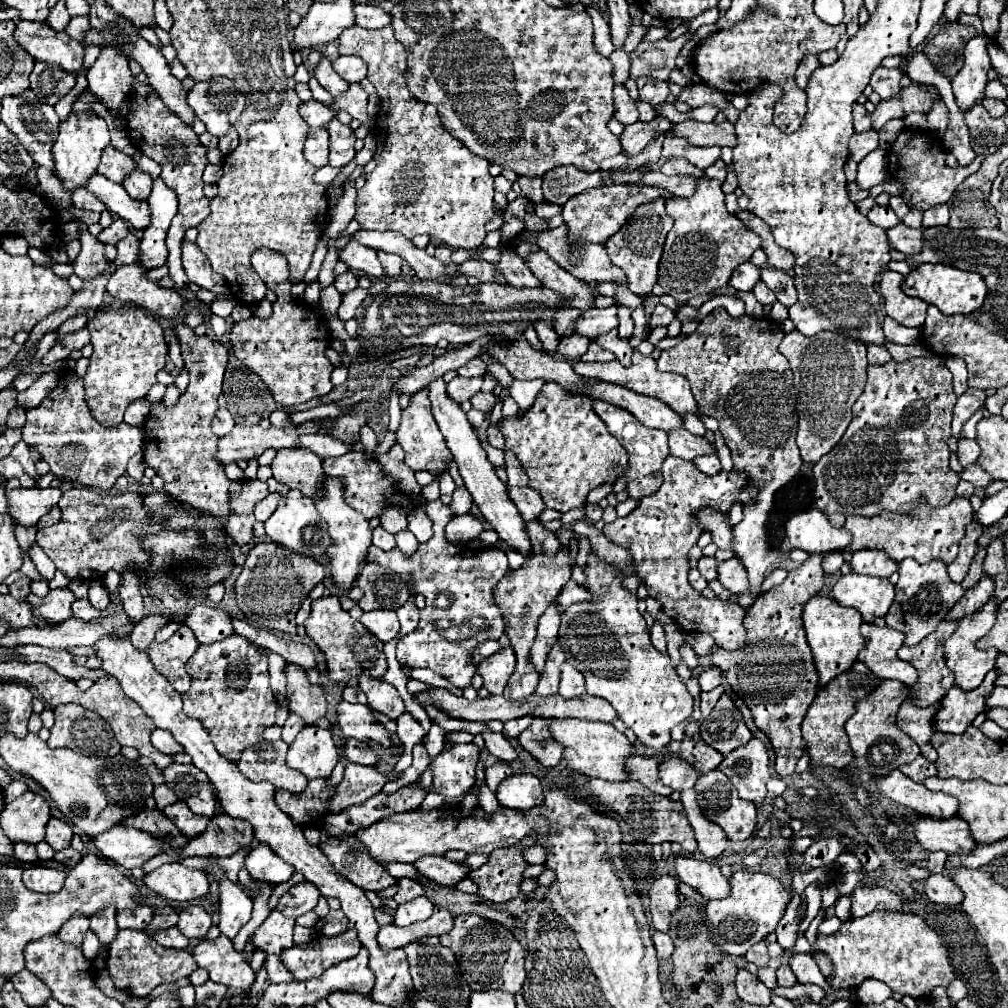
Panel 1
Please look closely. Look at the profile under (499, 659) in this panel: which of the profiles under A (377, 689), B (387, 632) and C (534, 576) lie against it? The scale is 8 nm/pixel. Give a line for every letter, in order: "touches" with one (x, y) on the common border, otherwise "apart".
A: apart
B: apart
C: touches (514, 668)

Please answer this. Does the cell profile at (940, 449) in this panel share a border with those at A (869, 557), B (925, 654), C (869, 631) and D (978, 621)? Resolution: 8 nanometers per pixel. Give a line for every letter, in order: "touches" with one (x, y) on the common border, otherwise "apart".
A: apart
B: apart
C: apart
D: apart

